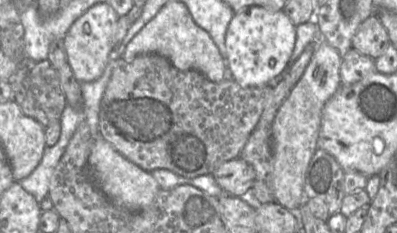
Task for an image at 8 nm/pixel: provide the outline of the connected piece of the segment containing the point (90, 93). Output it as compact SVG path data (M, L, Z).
M119 58L109 59L100 78L91 82L80 82L84 101L86 123L93 135L99 135L98 122L102 97L114 70L114 62Z

